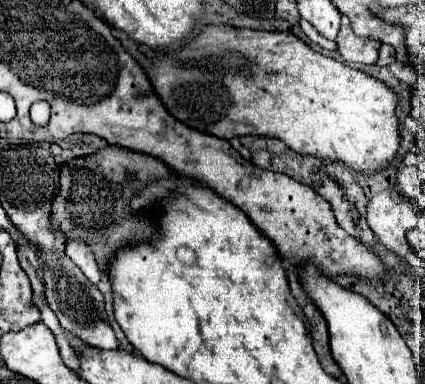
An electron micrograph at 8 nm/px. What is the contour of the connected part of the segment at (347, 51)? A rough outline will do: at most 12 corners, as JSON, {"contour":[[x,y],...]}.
{"contour":[[342,16],[338,52],[348,62],[374,64],[380,42],[354,34]]}

